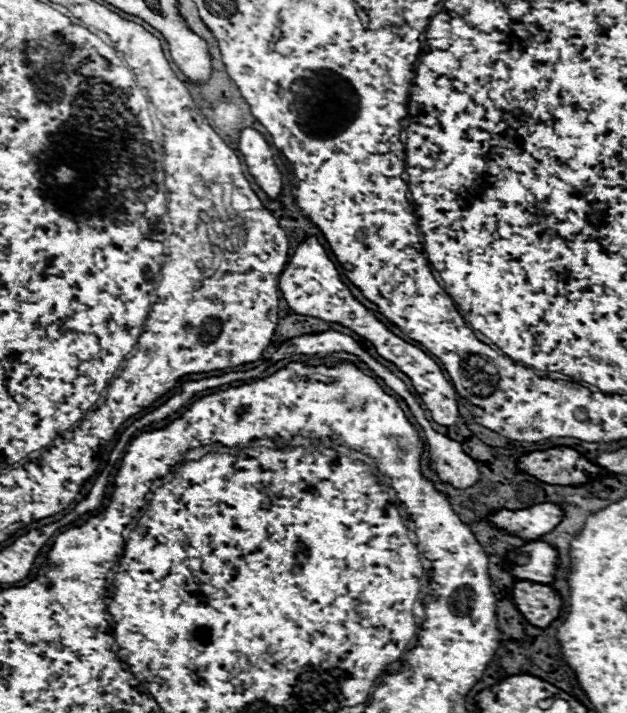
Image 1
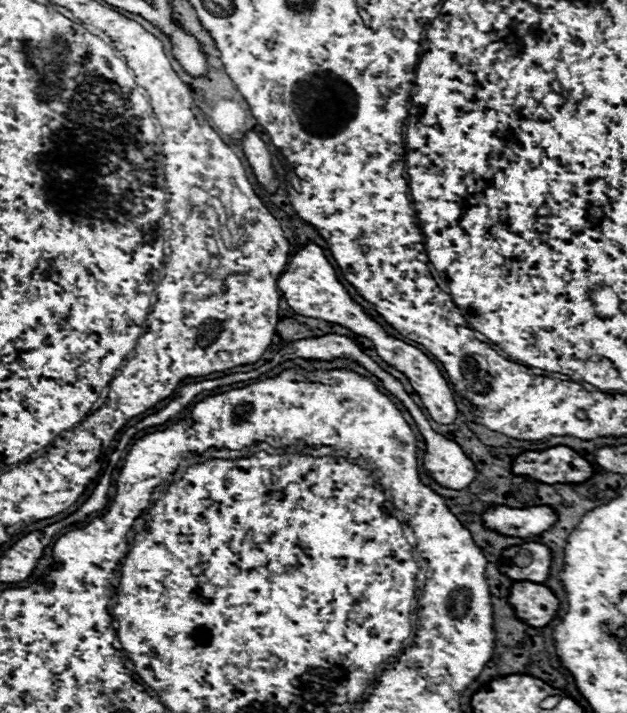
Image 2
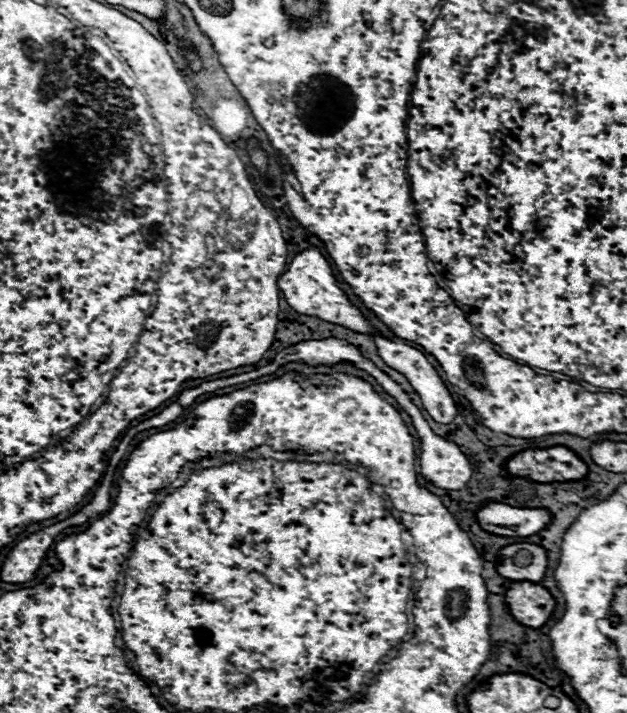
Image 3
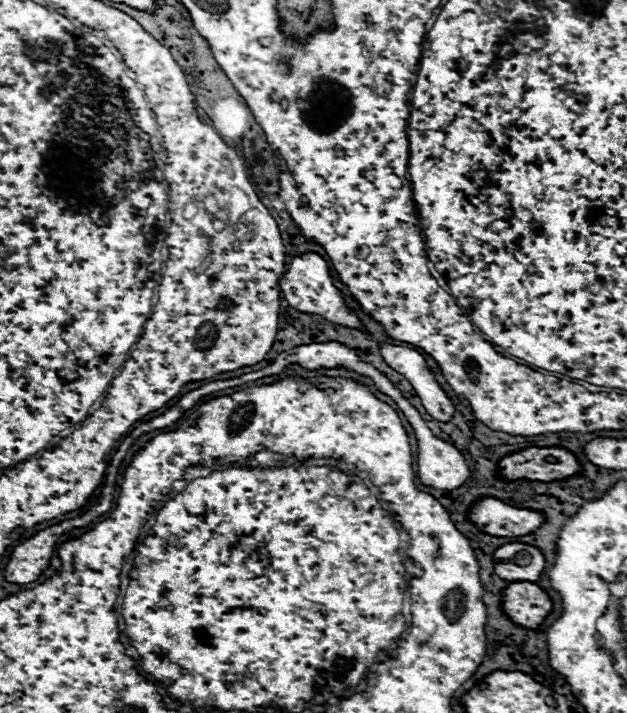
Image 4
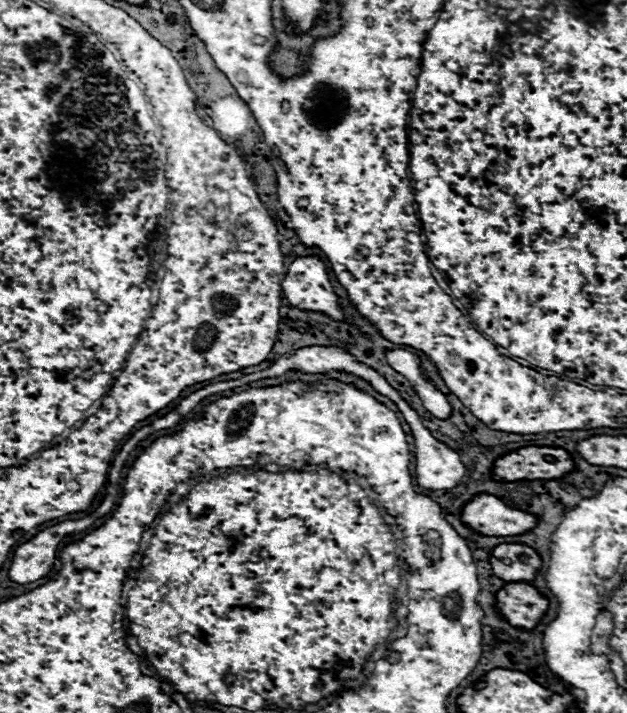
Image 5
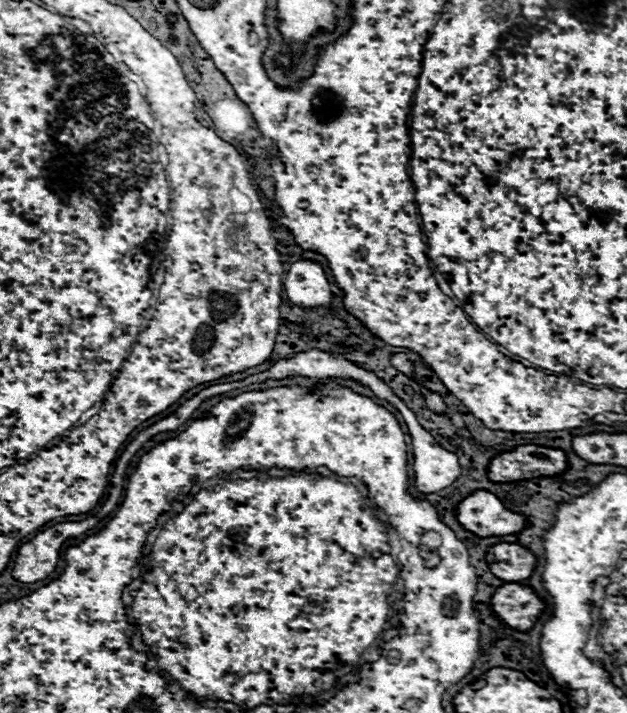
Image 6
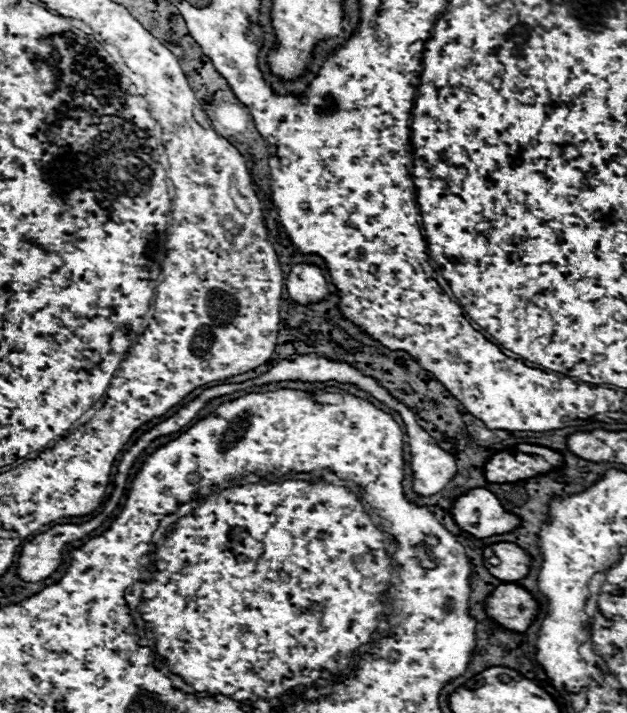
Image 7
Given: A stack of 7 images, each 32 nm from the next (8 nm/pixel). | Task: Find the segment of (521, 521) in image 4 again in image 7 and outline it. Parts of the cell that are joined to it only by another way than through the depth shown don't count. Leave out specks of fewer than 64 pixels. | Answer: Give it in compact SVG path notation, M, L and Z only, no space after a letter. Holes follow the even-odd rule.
M476 488L460 496L454 502L452 516L464 532L476 538L506 534L522 524L516 514L508 514L500 500L486 488Z

